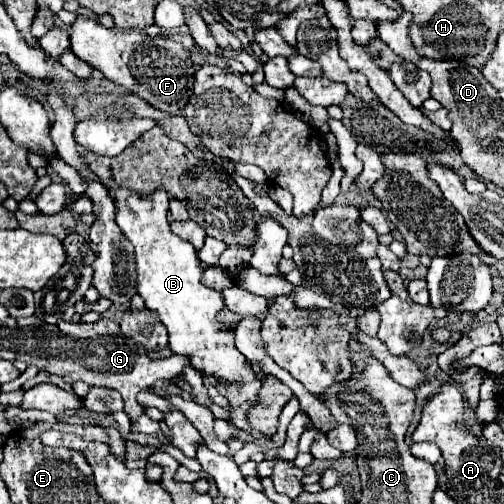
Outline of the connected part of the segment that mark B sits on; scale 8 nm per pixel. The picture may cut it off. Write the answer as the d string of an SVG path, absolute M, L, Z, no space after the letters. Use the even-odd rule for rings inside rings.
M128 188L112 190L116 204L116 224L122 234L132 242L138 270L138 294L144 298L146 308L154 312L170 334L170 350L174 354L190 356L190 366L202 374L212 374L232 386L220 390L230 400L232 422L240 430L250 430L246 424L248 406L256 400L260 390L260 380L252 374L248 360L236 350L234 334L220 322L216 322L216 312L224 306L222 294L206 288L202 284L202 272L198 254L194 246L176 234L172 234L168 224L168 194L156 192L150 196L138 196Z

